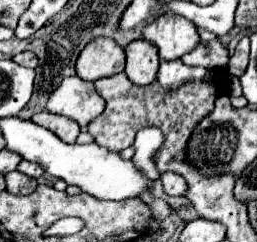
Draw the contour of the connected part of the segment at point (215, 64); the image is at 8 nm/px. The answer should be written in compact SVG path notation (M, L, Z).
M219 38L211 40L209 44L199 42L195 50L181 56L181 60L189 66L203 66L209 70L223 70L229 60L229 50L221 44Z

